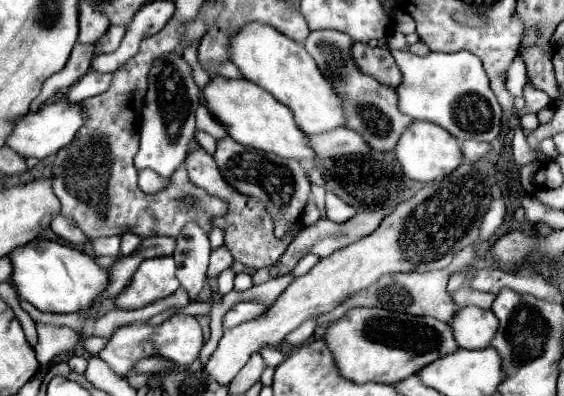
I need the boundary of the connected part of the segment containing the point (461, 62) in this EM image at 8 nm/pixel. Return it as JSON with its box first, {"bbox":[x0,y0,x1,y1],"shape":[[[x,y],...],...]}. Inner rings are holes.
{"bbox":[388,31,502,141],"shape":[[[392,31],[388,35],[388,47],[404,75],[402,85],[396,89],[400,111],[412,119],[430,121],[448,129],[458,141],[494,141],[500,135],[502,107],[490,89],[486,71],[476,55],[470,51],[438,53],[430,51],[424,57],[406,51],[406,39],[402,33]]]}

